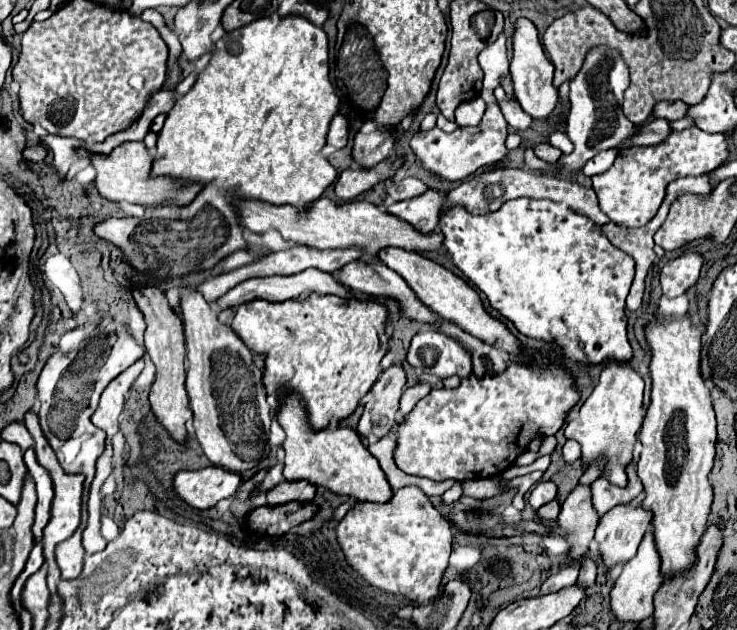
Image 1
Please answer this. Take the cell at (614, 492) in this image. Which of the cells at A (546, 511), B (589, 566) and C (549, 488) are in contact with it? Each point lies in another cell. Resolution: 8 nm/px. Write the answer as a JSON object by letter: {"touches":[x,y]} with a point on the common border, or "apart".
{"A":"apart","B":"apart","C":"apart"}

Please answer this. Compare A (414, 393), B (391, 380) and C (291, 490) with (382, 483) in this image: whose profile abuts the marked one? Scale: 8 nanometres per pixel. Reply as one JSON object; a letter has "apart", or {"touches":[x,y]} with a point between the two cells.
{"A":"apart","B":{"touches":[360,434]},"C":{"touches":[303,480]}}

